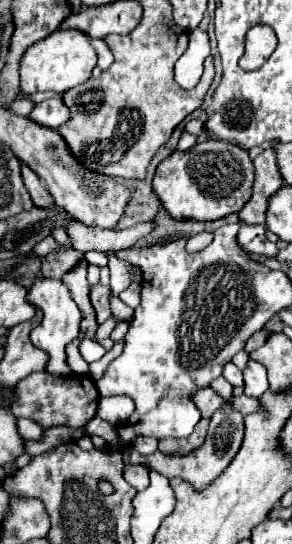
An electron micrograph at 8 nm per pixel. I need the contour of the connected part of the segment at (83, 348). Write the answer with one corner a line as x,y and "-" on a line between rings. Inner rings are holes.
83,338
80,344
80,353
88,363
92,363
102,358
106,350
98,343

